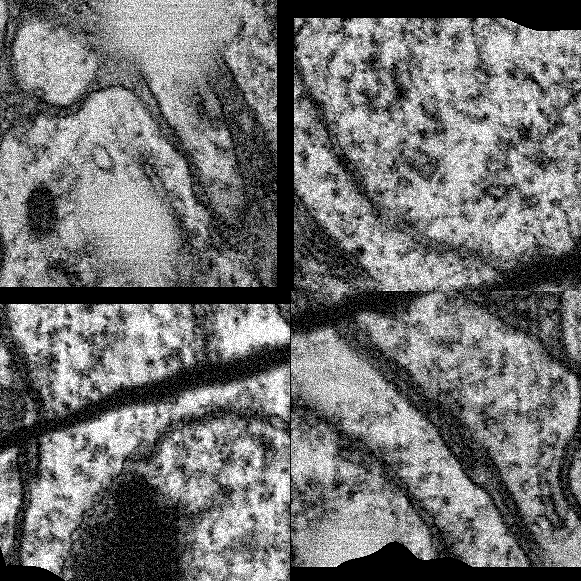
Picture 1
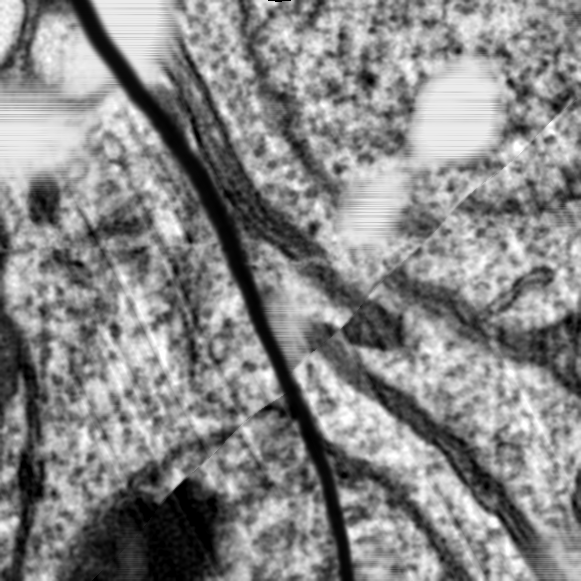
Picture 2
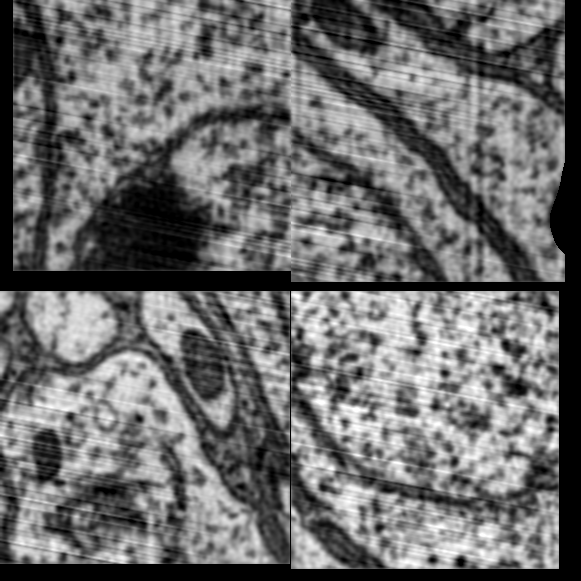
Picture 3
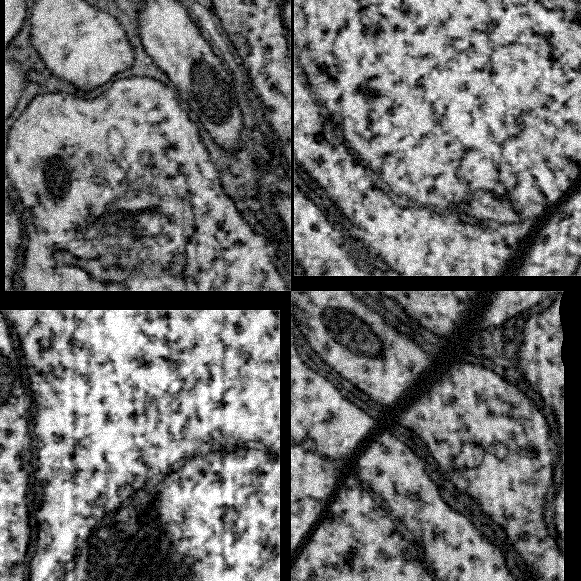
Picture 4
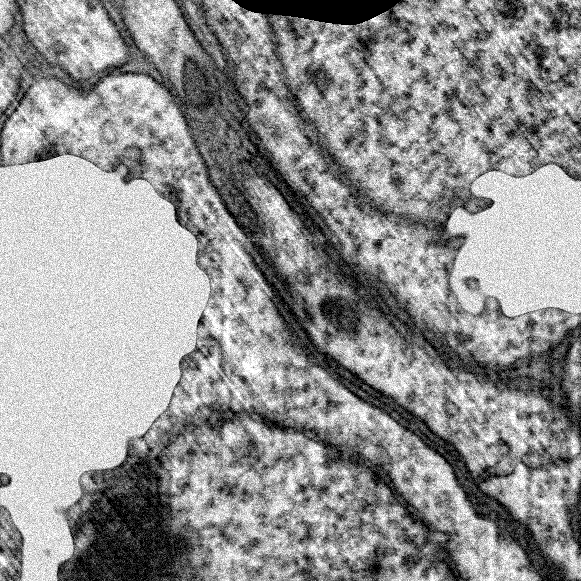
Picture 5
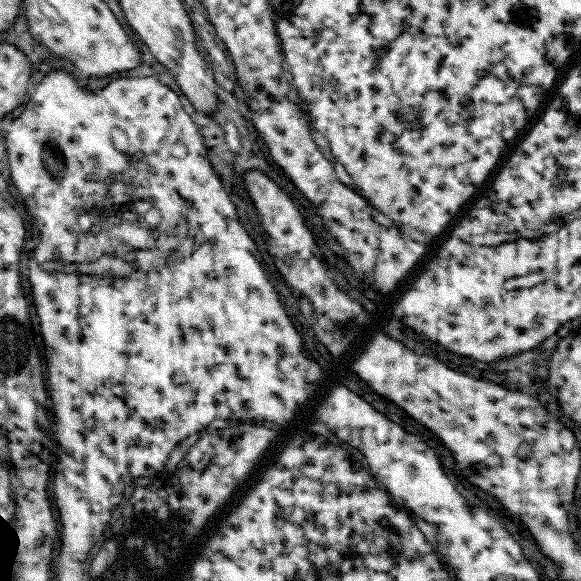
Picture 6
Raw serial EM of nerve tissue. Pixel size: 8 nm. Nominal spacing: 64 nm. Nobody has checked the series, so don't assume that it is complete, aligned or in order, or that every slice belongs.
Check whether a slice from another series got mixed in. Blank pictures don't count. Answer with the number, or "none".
none

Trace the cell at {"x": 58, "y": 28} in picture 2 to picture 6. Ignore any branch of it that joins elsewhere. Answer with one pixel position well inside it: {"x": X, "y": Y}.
{"x": 92, "y": 40}

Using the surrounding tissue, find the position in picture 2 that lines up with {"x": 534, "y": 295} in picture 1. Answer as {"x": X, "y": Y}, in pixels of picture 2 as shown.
{"x": 552, "y": 327}

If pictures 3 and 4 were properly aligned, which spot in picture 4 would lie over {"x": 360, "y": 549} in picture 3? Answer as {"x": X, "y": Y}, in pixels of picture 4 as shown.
{"x": 402, "y": 267}

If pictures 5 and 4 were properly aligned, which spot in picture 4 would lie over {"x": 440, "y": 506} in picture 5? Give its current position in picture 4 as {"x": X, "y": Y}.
{"x": 413, "y": 500}

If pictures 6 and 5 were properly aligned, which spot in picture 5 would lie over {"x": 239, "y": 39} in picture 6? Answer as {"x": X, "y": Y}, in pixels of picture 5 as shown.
{"x": 230, "y": 32}

